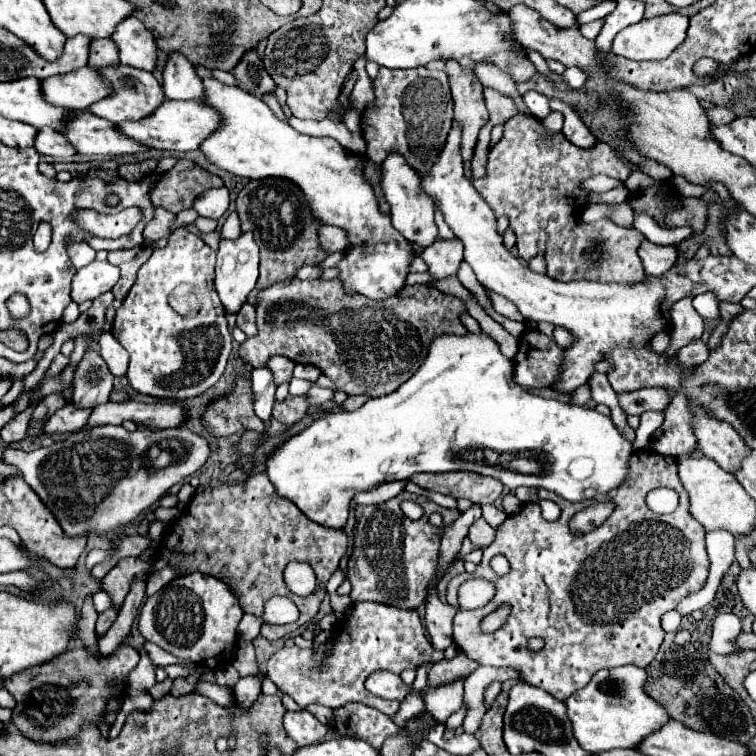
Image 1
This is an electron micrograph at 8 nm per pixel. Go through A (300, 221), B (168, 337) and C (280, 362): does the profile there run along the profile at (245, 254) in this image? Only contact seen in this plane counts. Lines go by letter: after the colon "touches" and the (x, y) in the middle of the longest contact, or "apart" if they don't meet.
A: touches (259, 256)
B: touches (214, 284)
C: apart

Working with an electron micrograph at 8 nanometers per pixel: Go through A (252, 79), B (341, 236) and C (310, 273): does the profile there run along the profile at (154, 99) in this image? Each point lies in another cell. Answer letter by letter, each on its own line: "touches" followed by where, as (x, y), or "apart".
A: apart
B: apart
C: apart

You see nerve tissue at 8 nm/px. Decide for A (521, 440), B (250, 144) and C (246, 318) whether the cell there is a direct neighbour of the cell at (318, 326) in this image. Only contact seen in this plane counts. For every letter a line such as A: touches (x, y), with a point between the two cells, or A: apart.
A: touches (421, 363)
B: touches (366, 295)
C: touches (255, 324)

